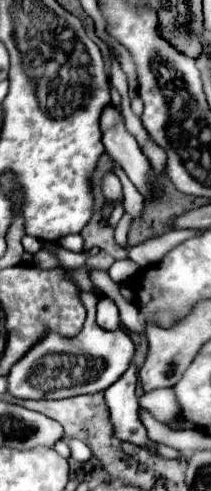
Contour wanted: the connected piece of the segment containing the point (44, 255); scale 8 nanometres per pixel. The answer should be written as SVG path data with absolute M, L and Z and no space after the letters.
M41 248L41 250L33 256L33 264L35 264L37 268L61 268L59 258L57 258L51 250L47 250L47 248Z

